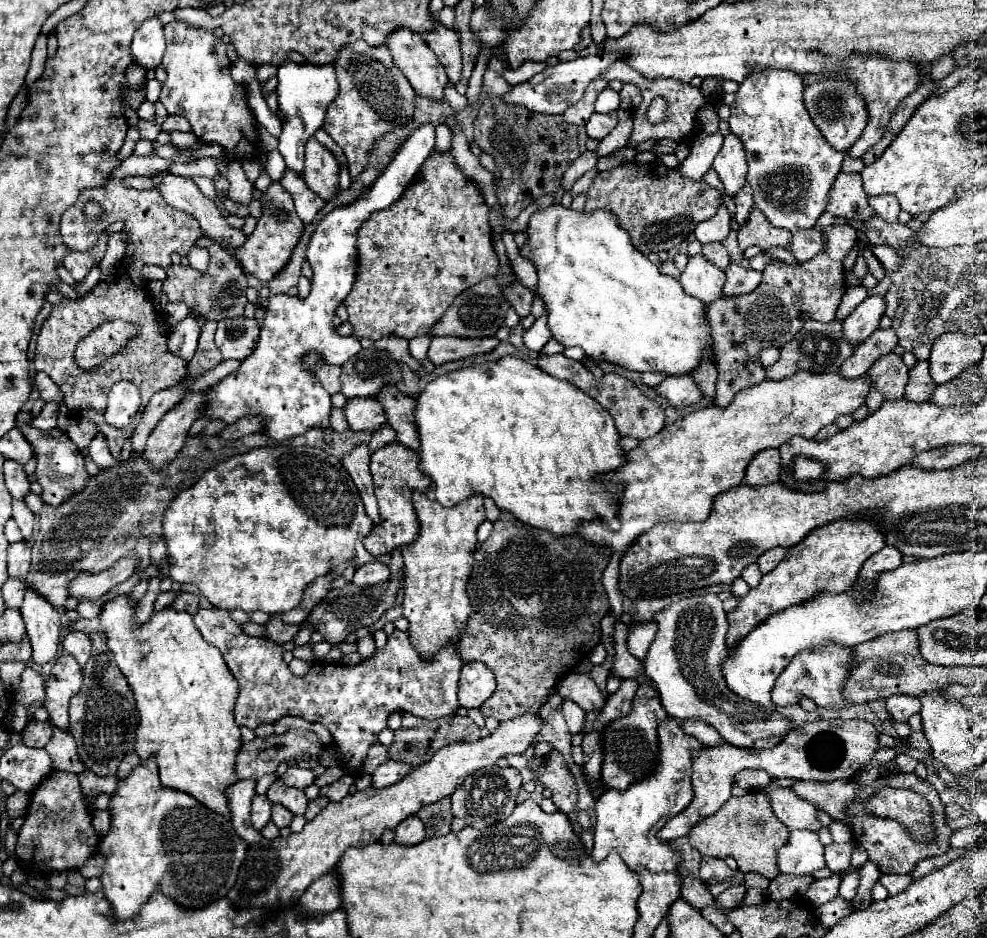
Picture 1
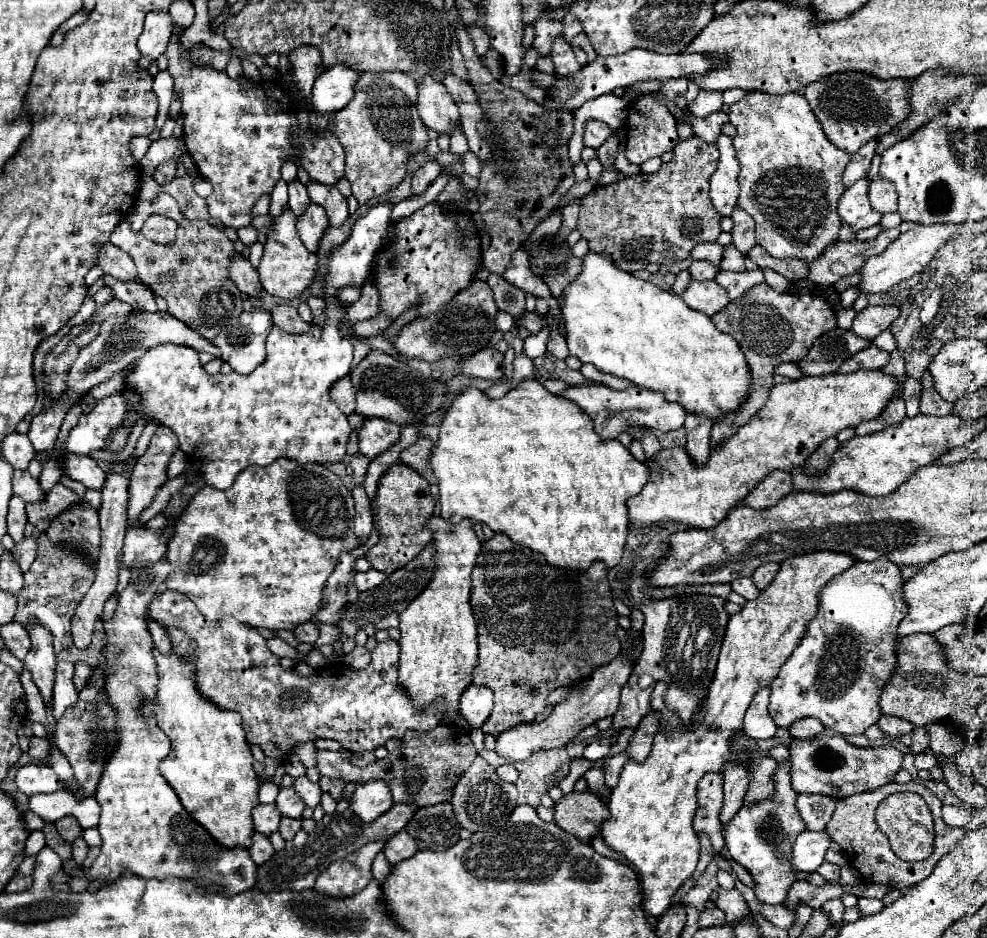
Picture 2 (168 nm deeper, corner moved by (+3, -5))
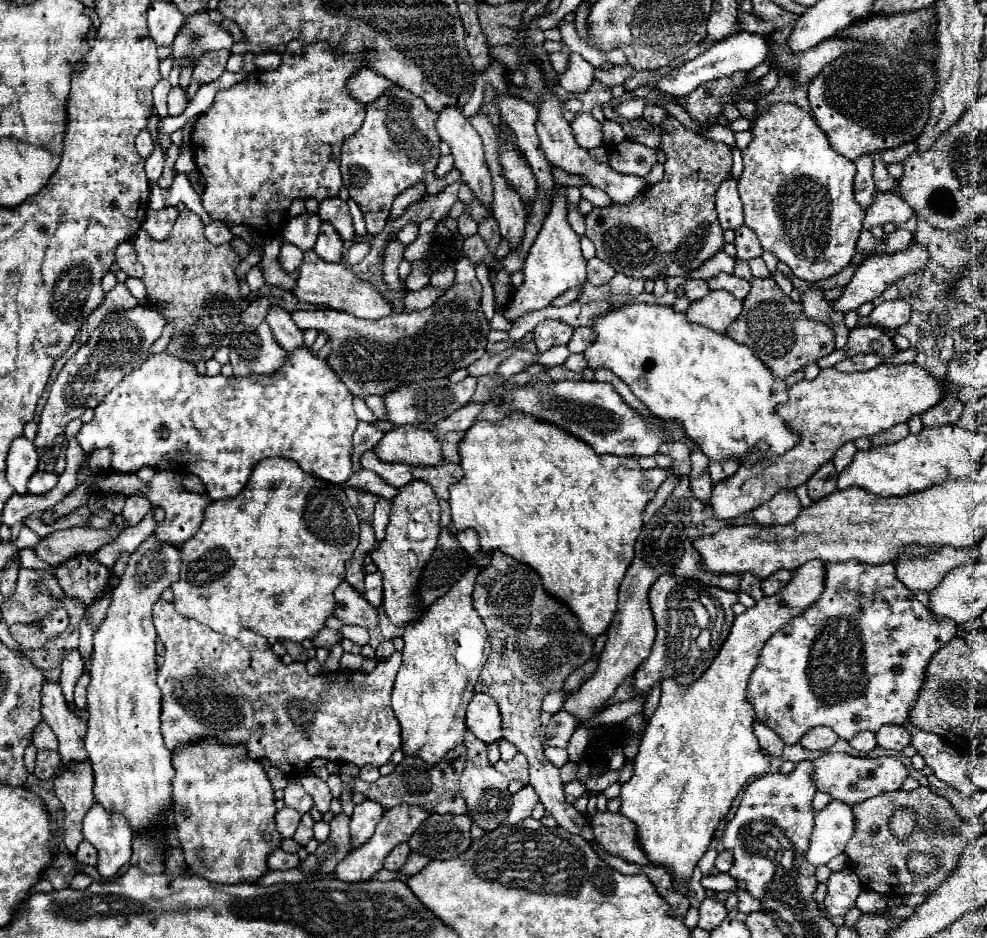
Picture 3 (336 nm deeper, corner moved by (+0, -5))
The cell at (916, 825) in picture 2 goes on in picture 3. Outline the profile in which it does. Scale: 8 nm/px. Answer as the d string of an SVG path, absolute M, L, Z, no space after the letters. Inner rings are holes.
M900 808L896 816L892 816L892 834L898 840L906 840L912 834L912 828L916 826L916 812L908 812L908 808Z

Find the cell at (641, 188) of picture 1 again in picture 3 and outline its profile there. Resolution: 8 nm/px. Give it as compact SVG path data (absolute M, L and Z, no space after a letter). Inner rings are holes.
M676 118L662 122L661 150L666 156L664 178L658 184L646 186L628 204L610 204L608 208L592 208L586 216L586 236L596 246L596 256L608 262L616 272L630 278L656 278L656 276L684 276L698 268L704 260L714 256L724 246L722 228L716 216L714 194L718 184L730 174L732 152L724 142L700 140L694 132L686 130Z

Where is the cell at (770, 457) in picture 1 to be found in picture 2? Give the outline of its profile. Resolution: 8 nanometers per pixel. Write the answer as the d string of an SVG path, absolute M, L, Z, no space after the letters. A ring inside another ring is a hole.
M773 472L765 482L761 482L753 494L745 498L745 506L755 508L755 510L765 510L777 504L783 496L787 496L793 490L791 474L789 472Z

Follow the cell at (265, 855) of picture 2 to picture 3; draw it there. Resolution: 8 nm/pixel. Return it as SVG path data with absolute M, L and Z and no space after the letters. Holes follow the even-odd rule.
M274 850L268 856L268 868L270 870L290 870L290 868L296 868L298 860L300 860L298 854L288 854L284 850Z

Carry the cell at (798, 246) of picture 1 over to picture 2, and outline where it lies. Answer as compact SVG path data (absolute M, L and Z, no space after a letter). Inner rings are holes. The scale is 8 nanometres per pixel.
M893 228L893 230L881 230L877 238L867 242L859 240L837 242L835 248L829 248L829 252L825 252L821 260L817 260L817 264L809 264L809 282L819 286L831 286L843 276L855 274L861 268L863 260L881 254L893 240L899 238L899 234L901 232Z

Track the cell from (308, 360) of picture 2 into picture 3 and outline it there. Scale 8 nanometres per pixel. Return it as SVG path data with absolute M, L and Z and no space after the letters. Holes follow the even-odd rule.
M300 346L300 348L292 350L290 354L286 354L284 368L280 368L280 372L272 372L272 376L246 376L246 378L236 378L236 376L226 378L222 374L218 374L216 378L202 376L202 374L198 374L196 364L192 364L188 360L180 360L180 358L168 354L168 352L160 352L160 354L150 356L142 366L132 370L128 376L124 376L124 380L112 392L108 392L108 396L94 408L94 418L90 422L82 424L76 438L78 438L78 444L84 448L84 452L88 452L88 454L92 450L98 450L98 448L108 448L112 452L112 470L114 472L134 472L134 470L148 464L156 470L176 470L176 472L196 474L204 482L206 492L212 500L236 496L246 486L252 468L260 460L272 458L272 456L294 460L294 462L298 462L298 466L304 472L310 472L312 476L322 478L322 480L332 482L332 484L342 484L352 474L352 458L350 458L352 456L352 434L354 434L356 424L358 424L358 418L352 410L352 398L354 398L352 392L348 392L348 388L336 376L336 370L332 370L332 366L328 364L328 358L320 358L308 346Z

